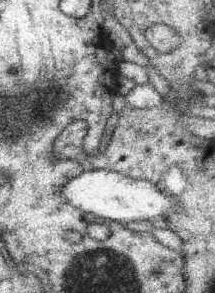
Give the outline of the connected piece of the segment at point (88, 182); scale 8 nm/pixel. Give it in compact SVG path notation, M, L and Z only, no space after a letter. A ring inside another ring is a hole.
M84 171L63 187L62 197L66 199L66 203L103 220L110 219L120 223L165 218L174 204L170 196L158 191L151 182L136 180L116 171Z

